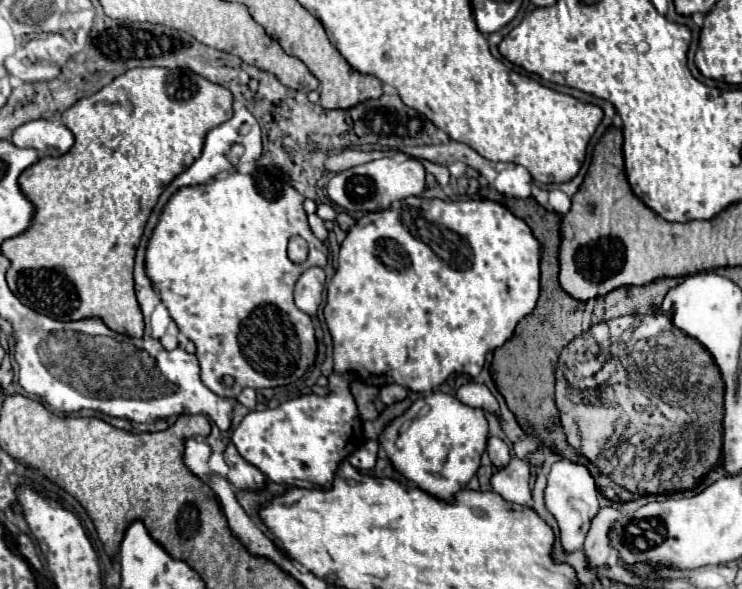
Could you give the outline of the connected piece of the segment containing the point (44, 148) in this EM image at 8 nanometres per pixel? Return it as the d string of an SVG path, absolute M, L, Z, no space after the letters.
M47 119L29 121L13 131L17 147L33 147L41 155L59 157L73 147L73 133L63 125Z

